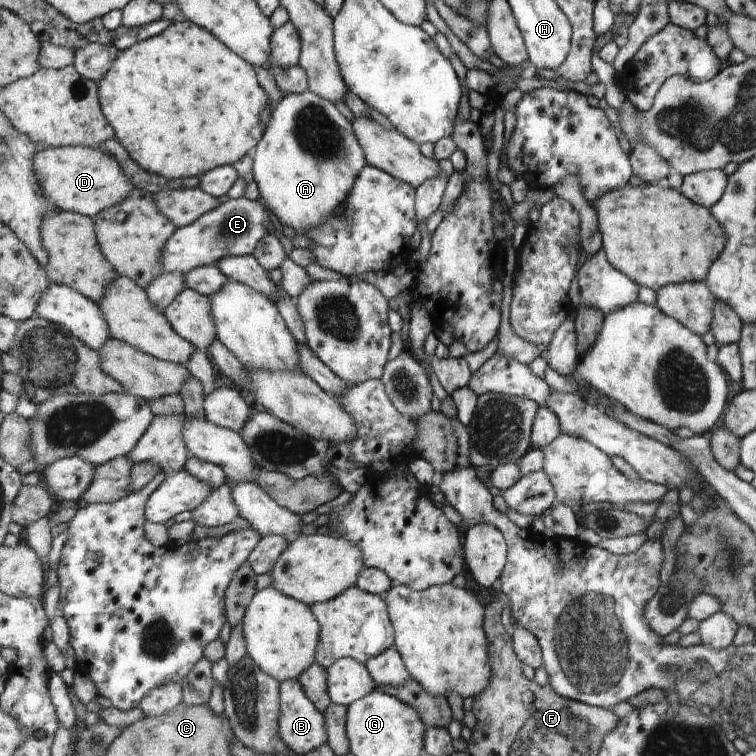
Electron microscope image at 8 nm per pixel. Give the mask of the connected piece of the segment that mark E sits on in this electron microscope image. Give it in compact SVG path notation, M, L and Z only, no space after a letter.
M246 197L229 199L218 205L216 209L209 210L197 218L192 225L177 227L178 234L170 238L170 246L166 247L166 254L162 254L163 272L181 272L183 275L189 273L192 269L201 266L217 265L220 260L226 257L243 257L253 254L254 249L260 244L260 240L268 232L266 225L270 221L270 215L266 206L259 200L251 201Z

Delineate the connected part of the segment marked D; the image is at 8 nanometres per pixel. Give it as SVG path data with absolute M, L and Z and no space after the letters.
M82 145L50 147L35 158L35 170L43 191L64 211L74 211L92 218L123 203L136 188L121 162L102 148Z

